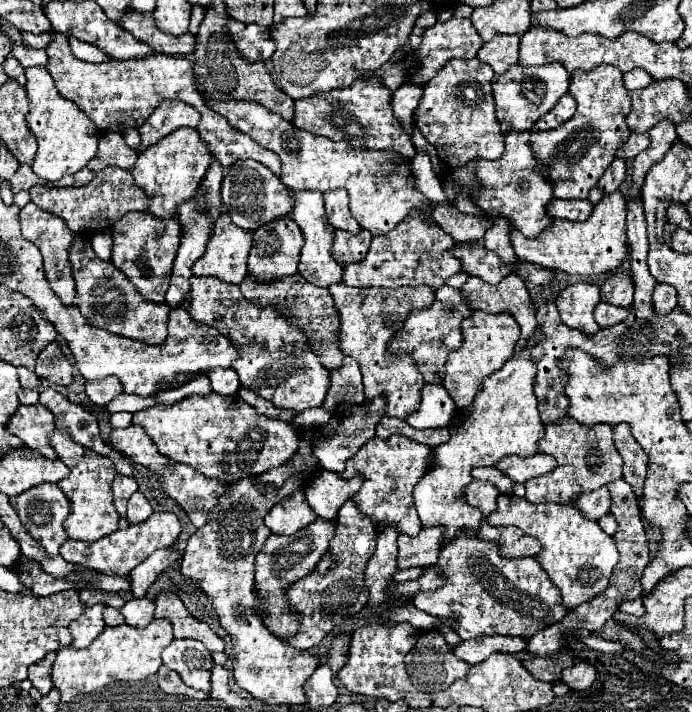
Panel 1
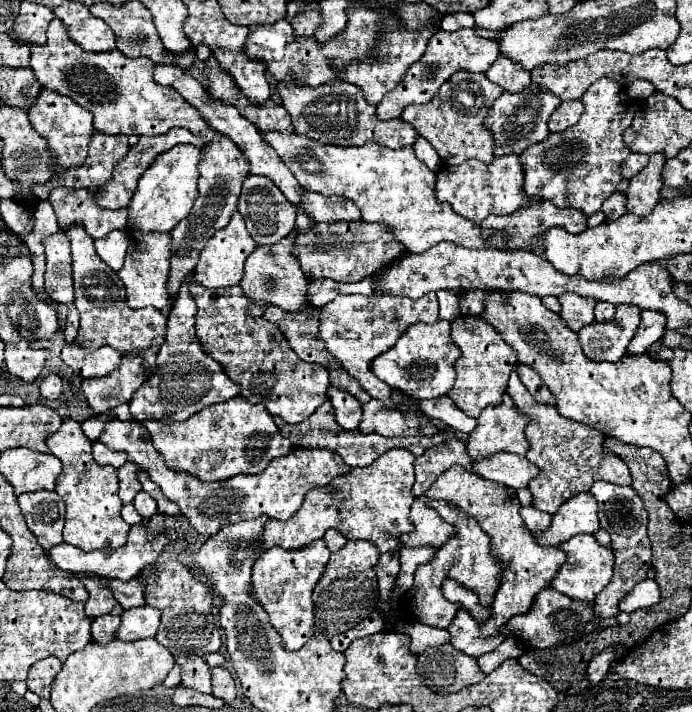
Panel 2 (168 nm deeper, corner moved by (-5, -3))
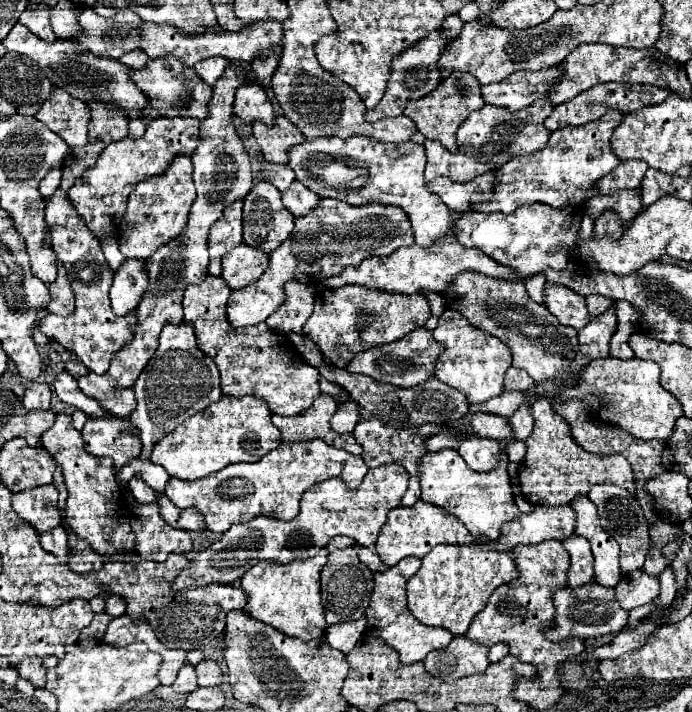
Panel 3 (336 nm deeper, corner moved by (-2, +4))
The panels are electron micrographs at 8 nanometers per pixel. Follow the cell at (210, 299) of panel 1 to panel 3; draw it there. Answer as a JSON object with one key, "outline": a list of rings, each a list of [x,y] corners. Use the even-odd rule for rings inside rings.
{"outline":[[[206,276],[200,284],[190,284],[184,290],[184,320],[194,324],[200,350],[210,356],[220,370],[222,392],[228,396],[254,396],[268,404],[272,414],[296,416],[308,410],[320,396],[318,368],[306,364],[284,334],[274,332],[266,322],[256,326],[234,328],[226,318],[226,304],[232,288],[224,278]]]}

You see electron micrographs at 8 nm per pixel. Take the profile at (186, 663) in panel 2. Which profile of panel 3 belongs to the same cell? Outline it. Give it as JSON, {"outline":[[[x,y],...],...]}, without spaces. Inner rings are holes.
{"outline":[[[186,662],[186,664],[180,668],[178,678],[176,678],[176,682],[172,684],[172,688],[174,688],[176,692],[184,692],[184,694],[194,692],[194,690],[198,688],[198,682],[196,682],[196,668]]]}

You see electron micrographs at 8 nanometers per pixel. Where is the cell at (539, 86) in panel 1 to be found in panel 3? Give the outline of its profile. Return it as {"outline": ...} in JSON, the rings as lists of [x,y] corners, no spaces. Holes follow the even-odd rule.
{"outline":[[[536,100],[532,106],[526,106],[524,110],[518,112],[504,110],[504,106],[484,106],[482,110],[476,110],[456,132],[458,152],[448,152],[446,148],[442,148],[440,142],[432,142],[432,140],[424,142],[426,156],[428,156],[428,164],[424,172],[426,182],[430,182],[436,176],[448,176],[456,182],[466,182],[476,174],[484,174],[488,170],[500,168],[514,156],[526,156],[540,150],[550,136],[550,130],[546,130],[544,120],[552,110],[554,106],[550,100]]]}

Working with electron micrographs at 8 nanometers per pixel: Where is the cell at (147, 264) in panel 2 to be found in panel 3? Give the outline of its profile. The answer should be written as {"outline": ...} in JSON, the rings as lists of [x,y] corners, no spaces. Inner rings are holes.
{"outline":[[[128,258],[114,274],[114,284],[110,288],[112,312],[124,316],[136,308],[148,288],[148,282],[150,278],[144,274],[144,260]]]}

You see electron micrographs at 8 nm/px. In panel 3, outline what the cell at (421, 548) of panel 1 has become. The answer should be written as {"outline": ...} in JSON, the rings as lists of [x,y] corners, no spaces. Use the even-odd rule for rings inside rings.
{"outline":[[[404,558],[396,566],[388,568],[388,572],[376,572],[370,606],[366,610],[366,620],[370,626],[368,632],[382,638],[394,650],[398,650],[400,660],[404,664],[424,660],[428,652],[446,648],[448,642],[452,640],[452,634],[448,634],[448,630],[432,628],[432,626],[424,626],[424,624],[416,622],[416,618],[412,618],[412,612],[406,606],[406,582],[412,574],[416,574],[418,568],[420,568],[418,558]]]}

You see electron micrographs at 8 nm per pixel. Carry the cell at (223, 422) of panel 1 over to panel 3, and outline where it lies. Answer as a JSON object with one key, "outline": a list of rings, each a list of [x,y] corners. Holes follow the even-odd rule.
{"outline":[[[222,396],[212,406],[196,412],[192,422],[182,428],[176,426],[172,434],[166,434],[152,450],[150,460],[164,466],[170,476],[184,480],[198,480],[212,472],[218,472],[234,462],[258,462],[266,452],[280,446],[280,430],[270,422],[268,406],[252,396]],[[184,444],[184,452],[176,458],[176,446]]]}

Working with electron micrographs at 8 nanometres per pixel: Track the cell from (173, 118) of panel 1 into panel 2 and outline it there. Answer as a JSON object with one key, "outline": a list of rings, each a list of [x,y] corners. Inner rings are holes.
{"outline":[[[169,129],[165,135],[141,137],[139,143],[129,149],[127,157],[123,157],[123,159],[115,165],[113,175],[111,175],[111,181],[107,181],[105,185],[101,185],[101,187],[95,189],[95,201],[97,201],[97,205],[103,207],[103,209],[123,209],[123,207],[127,207],[129,201],[131,201],[131,197],[133,197],[133,191],[135,191],[135,187],[137,187],[137,181],[139,181],[139,177],[145,173],[145,169],[147,169],[161,153],[165,153],[167,149],[171,149],[171,147],[175,147],[175,145],[179,145],[179,143],[193,143],[195,147],[201,149],[201,147],[205,145],[205,139],[193,135],[189,129]]]}

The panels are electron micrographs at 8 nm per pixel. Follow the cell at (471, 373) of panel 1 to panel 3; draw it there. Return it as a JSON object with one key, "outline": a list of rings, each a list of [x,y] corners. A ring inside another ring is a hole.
{"outline":[[[452,308],[444,310],[432,334],[446,346],[438,356],[434,370],[434,376],[440,382],[460,390],[468,398],[468,404],[482,404],[504,392],[504,374],[512,366],[512,352],[504,342],[496,340],[496,336],[484,334],[484,330],[476,330],[458,310]]]}

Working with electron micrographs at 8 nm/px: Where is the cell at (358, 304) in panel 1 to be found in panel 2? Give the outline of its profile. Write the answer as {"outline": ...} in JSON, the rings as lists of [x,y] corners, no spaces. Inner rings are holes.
{"outline":[[[429,293],[427,297],[421,297],[419,301],[411,301],[407,297],[387,297],[387,295],[347,295],[347,297],[335,297],[331,303],[327,303],[319,313],[319,339],[325,343],[325,349],[347,369],[349,375],[353,375],[361,387],[373,397],[383,401],[385,405],[403,409],[403,413],[419,413],[417,405],[411,403],[393,403],[391,401],[391,387],[383,381],[379,381],[369,365],[371,361],[385,353],[389,347],[397,343],[397,339],[415,323],[419,321],[437,321],[439,317],[437,307],[437,295]]]}

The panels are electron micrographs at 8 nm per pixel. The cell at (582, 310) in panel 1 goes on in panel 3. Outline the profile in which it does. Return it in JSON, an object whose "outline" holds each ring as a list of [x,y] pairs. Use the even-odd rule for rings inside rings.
{"outline":[[[546,284],[544,292],[546,292],[544,306],[548,306],[548,310],[560,320],[560,324],[572,326],[576,330],[588,324],[590,314],[588,314],[584,296],[558,284]]]}

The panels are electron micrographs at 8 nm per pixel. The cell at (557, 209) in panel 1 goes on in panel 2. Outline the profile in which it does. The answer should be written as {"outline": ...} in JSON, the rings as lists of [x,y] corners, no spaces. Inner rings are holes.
{"outline":[[[539,201],[535,205],[529,205],[529,207],[523,207],[511,215],[503,215],[503,217],[487,217],[483,223],[481,223],[481,229],[483,229],[483,237],[489,239],[491,233],[497,233],[501,231],[507,239],[507,249],[509,251],[515,251],[515,249],[525,249],[525,251],[531,251],[535,255],[539,255],[541,259],[545,259],[543,255],[543,249],[537,249],[537,235],[539,233],[545,233],[549,227],[563,227],[567,233],[583,233],[587,229],[587,217],[583,217],[583,213],[579,213],[577,209],[559,209],[555,205],[551,205],[551,201]]]}

